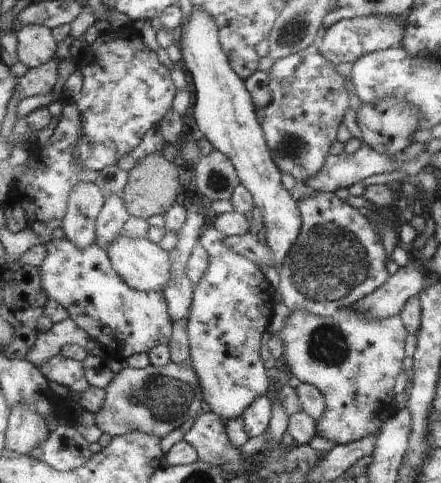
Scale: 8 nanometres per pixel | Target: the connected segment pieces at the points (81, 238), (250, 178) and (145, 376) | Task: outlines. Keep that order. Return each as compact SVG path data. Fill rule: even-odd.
M81 182L71 192L70 206L62 229L76 248L87 249L96 244L96 223L105 205L97 182Z
M193 9L190 21L177 34L186 69L196 88L194 118L200 131L213 148L223 152L235 166L242 186L252 195L256 208L262 213L266 227L265 242L272 251L277 267L281 267L298 242L302 227L302 212L291 192L285 190L281 173L267 143L266 132L258 122L258 110L250 91L231 67L219 41L215 22L202 11Z
M170 361L163 367L150 365L145 369L125 368L113 378L105 390L104 408L92 414L91 423L101 434L108 434L112 438L141 431L163 439L167 435L167 427L177 425L189 417L197 418L208 410L203 384L192 361Z

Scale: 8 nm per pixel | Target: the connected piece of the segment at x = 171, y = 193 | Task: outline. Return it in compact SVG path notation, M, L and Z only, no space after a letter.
M156 153L137 162L128 172L129 183L122 196L130 217L141 219L151 218L155 215L163 215L176 205L175 200L181 192L181 182L179 182L179 168L173 164L163 154Z

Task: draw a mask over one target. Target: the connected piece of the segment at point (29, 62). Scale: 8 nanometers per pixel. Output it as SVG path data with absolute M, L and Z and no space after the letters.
M25 25L17 32L17 54L21 63L28 68L42 66L57 59L57 40L50 27Z

